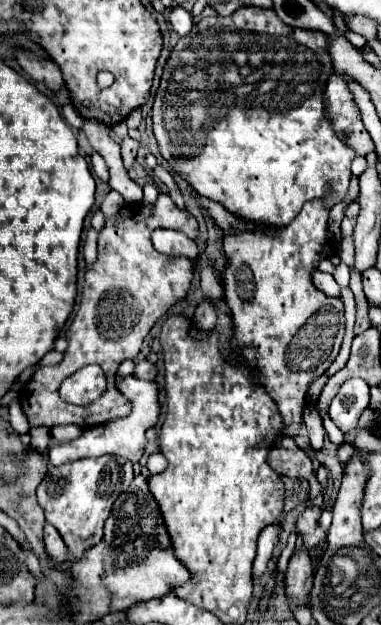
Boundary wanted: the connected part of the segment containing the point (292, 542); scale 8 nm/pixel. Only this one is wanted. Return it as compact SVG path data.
M291 534L289 536L287 546L283 549L278 559L277 569L280 570L283 574L286 574L289 559L296 545L296 538L297 538L296 534Z

